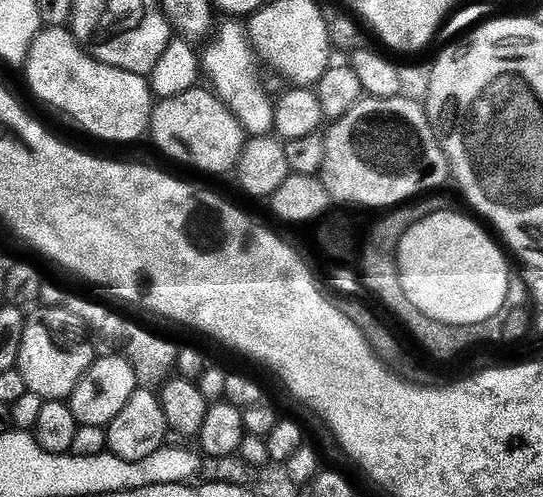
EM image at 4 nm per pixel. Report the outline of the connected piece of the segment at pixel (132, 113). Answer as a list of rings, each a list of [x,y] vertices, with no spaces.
[[[44,28],[36,35],[29,48],[26,61],[28,82],[32,85],[35,97],[42,102],[52,98],[49,105],[60,102],[60,112],[76,118],[76,122],[88,134],[101,138],[104,142],[136,142],[147,135],[150,130],[150,119],[154,109],[154,95],[147,77],[114,68],[110,64],[92,58],[71,33],[64,28]]]

